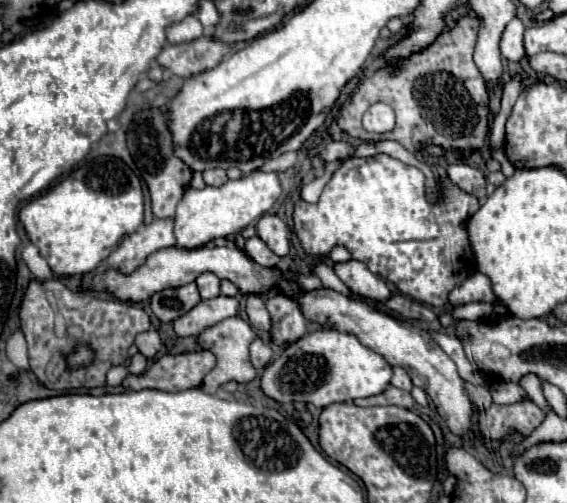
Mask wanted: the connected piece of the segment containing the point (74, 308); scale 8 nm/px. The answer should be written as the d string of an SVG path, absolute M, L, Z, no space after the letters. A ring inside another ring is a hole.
M30 280L24 300L20 304L20 322L22 332L28 342L30 370L36 378L50 390L76 390L76 388L104 388L106 372L112 366L118 366L126 360L128 348L134 344L134 338L150 330L148 314L128 302L120 300L98 300L86 292L72 292L62 286L60 280ZM78 342L88 342L96 352L96 366L84 370L68 370L64 356Z

